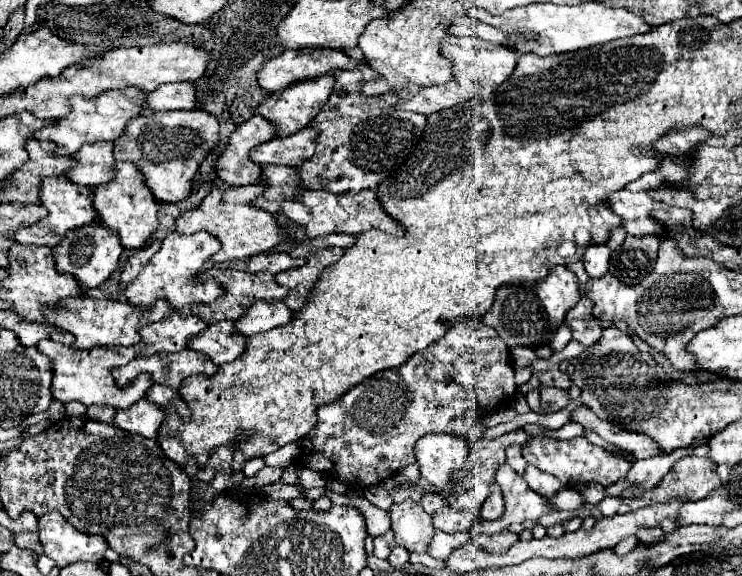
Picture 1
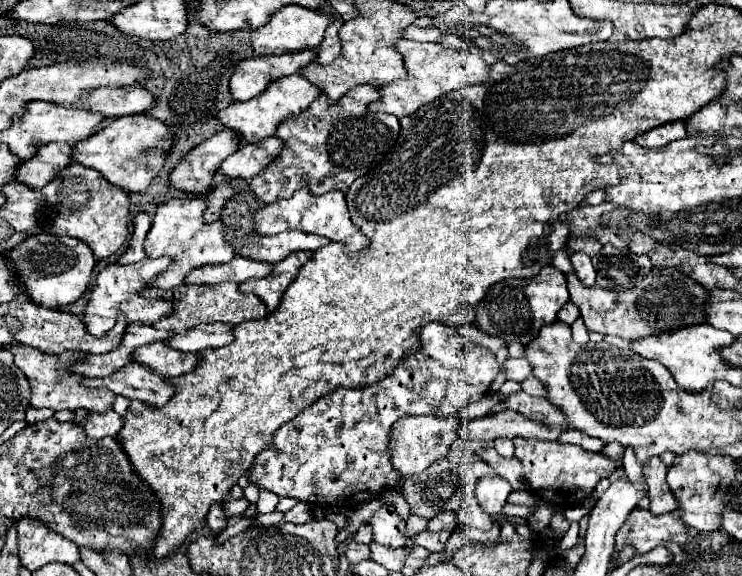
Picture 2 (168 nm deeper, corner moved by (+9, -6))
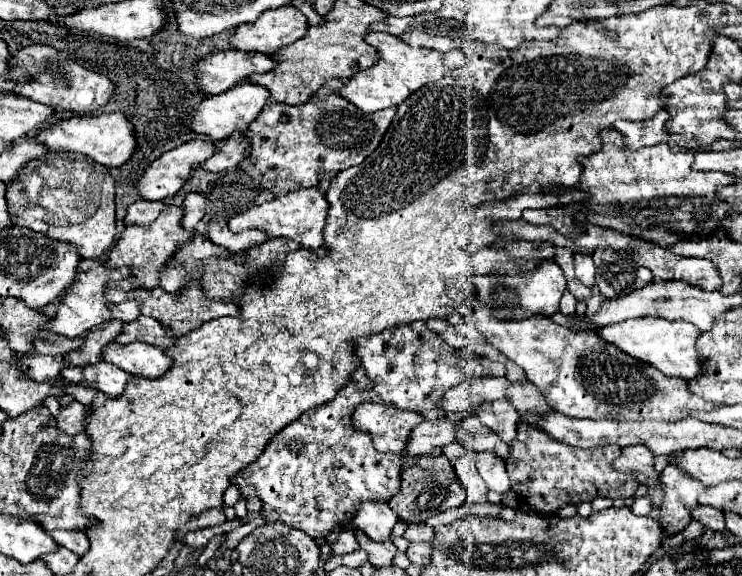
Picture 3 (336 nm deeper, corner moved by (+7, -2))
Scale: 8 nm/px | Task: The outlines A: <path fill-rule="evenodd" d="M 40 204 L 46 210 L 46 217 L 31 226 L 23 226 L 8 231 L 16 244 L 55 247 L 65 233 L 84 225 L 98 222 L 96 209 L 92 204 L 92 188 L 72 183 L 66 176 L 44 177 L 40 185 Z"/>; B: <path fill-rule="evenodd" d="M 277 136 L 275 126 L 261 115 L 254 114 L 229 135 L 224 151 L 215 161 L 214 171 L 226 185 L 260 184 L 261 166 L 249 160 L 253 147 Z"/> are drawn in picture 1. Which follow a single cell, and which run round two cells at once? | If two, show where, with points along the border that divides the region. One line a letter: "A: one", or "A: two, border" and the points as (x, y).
A: one
B: one

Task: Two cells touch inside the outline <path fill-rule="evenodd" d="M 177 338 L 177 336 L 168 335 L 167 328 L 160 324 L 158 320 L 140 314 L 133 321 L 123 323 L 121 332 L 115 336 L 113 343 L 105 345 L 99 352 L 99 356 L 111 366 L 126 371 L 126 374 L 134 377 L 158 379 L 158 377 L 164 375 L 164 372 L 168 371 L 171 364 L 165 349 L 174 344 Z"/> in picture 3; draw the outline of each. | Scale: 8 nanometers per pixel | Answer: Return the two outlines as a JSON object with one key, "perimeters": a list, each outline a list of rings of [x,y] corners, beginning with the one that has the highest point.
{"perimeters":[[[[140,314],[133,321],[123,323],[121,332],[115,336],[113,342],[127,344],[139,341],[165,350],[174,344],[177,338],[177,336],[168,335],[167,328],[158,320]]],[[[139,341],[127,344],[109,343],[99,352],[99,356],[111,366],[126,371],[126,374],[148,379],[162,377],[171,364],[165,350]]]]}

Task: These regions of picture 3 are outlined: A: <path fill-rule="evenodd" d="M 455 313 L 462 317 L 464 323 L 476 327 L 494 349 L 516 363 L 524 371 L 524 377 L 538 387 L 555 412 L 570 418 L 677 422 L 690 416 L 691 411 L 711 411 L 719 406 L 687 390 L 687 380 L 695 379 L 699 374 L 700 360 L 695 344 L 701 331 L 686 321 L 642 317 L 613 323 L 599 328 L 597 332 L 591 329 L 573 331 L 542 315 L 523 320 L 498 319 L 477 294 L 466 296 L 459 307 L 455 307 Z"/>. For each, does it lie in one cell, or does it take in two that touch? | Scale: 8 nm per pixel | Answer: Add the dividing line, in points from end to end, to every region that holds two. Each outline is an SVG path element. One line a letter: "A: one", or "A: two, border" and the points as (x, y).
A: two, border (597, 332), (604, 341), (631, 357), (647, 362), (664, 374), (686, 380)

